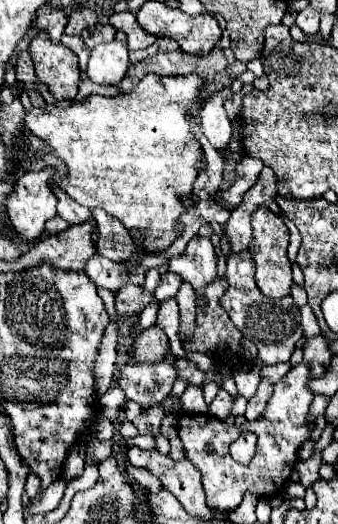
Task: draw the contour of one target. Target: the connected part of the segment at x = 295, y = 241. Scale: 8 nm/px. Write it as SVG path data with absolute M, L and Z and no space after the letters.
M281 211L280 217L284 220L290 233L290 243L289 243L288 251L287 251L288 257L291 262L295 262L296 256L301 244L301 236L295 224L285 216L283 211Z

